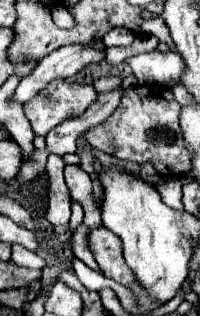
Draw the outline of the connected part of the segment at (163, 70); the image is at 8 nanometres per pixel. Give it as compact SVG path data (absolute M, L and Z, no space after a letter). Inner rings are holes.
M150 51L126 59L140 85L182 85L184 59L176 51Z

